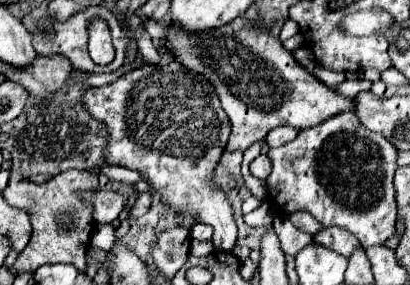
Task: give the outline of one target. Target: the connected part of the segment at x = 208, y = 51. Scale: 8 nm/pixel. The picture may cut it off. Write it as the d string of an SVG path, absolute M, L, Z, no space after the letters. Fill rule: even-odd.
M228 24L226 28L216 28L214 32L182 36L182 32L174 32L170 26L164 28L168 32L168 48L176 60L212 80L222 108L232 124L232 134L226 146L230 150L246 150L276 126L306 130L336 114L354 112L354 98L340 96L336 90L316 80L288 50L282 48L280 40L268 32L258 34L252 26L236 32Z

